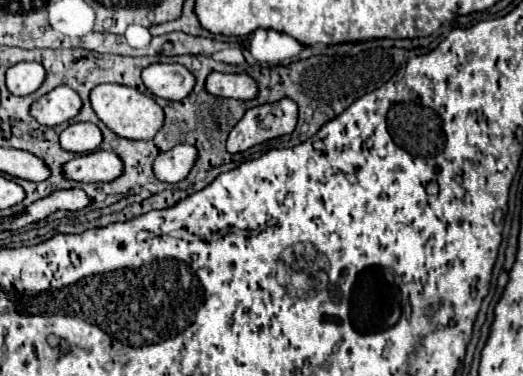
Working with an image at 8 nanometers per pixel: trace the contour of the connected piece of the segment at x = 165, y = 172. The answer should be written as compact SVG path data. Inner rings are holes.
M178 144L168 152L162 152L154 160L154 174L158 180L176 184L184 180L198 160L198 150L190 144Z

